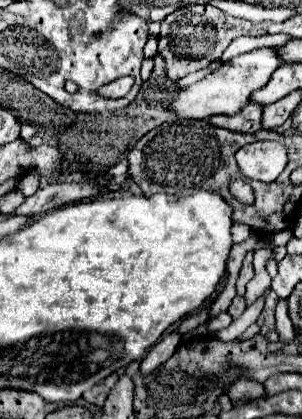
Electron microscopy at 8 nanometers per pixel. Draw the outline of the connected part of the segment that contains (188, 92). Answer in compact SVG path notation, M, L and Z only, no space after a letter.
M258 48L240 56L234 56L232 60L224 62L220 70L212 72L204 80L184 88L178 92L176 98L168 100L168 106L178 114L178 118L196 118L206 120L214 114L236 114L250 102L250 94L266 86L274 70L280 66L280 54L276 48Z

